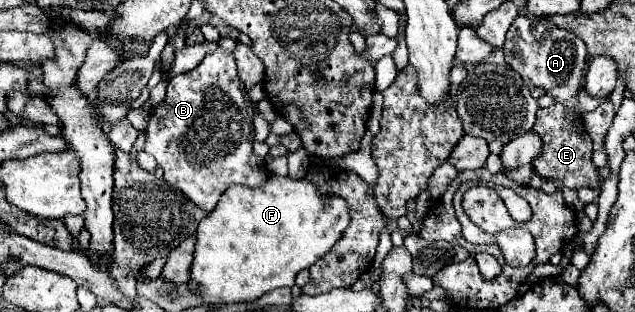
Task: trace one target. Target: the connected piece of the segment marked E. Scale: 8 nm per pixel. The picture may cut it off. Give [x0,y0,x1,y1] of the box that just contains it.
[533,103,603,189]

